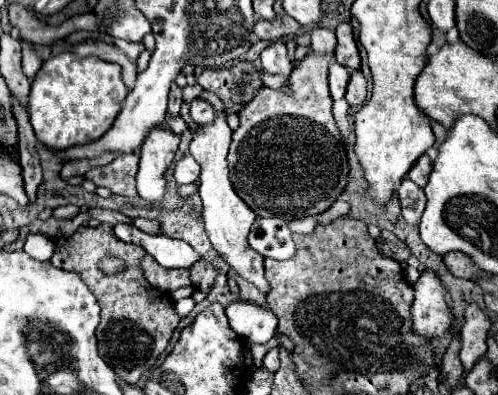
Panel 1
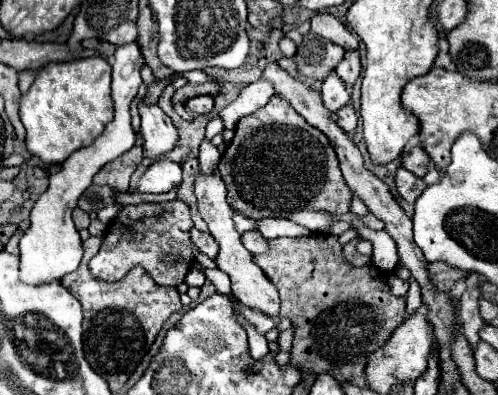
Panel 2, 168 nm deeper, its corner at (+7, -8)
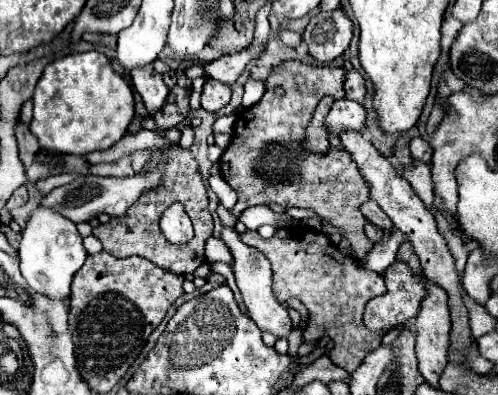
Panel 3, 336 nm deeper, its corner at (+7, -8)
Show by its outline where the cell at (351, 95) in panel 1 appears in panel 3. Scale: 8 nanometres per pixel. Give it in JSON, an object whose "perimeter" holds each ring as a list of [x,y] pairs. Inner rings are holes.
{"perimeter":[[[346,132],[344,136],[340,136],[344,148],[350,152],[352,160],[356,162],[362,178],[368,182],[370,186],[370,198],[388,214],[388,218],[392,220],[394,228],[398,228],[402,234],[406,234],[406,238],[410,240],[410,244],[414,246],[414,252],[418,254],[420,262],[424,264],[424,276],[430,278],[432,282],[440,284],[446,288],[448,298],[450,298],[450,312],[452,312],[452,346],[450,346],[450,362],[460,362],[466,366],[464,356],[458,354],[460,348],[466,348],[472,334],[468,332],[468,312],[462,304],[462,296],[458,290],[458,272],[454,268],[454,258],[442,238],[442,234],[436,228],[436,220],[432,216],[432,212],[424,206],[424,202],[416,196],[416,192],[412,192],[412,186],[398,174],[398,170],[392,166],[392,162],[388,158],[384,158],[374,146],[372,142],[368,142],[360,132]]]}

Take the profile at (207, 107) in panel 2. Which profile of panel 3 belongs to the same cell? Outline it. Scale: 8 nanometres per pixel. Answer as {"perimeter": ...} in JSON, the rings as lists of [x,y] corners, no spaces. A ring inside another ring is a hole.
{"perimeter":[[[208,80],[202,90],[202,108],[208,112],[218,112],[230,102],[230,88],[218,80]]]}

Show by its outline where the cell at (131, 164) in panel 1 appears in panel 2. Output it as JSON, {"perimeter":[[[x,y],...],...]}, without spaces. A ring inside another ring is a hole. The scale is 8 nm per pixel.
{"perimeter":[[[134,146],[128,152],[124,152],[124,156],[118,156],[116,160],[108,162],[96,174],[94,182],[98,186],[110,186],[110,188],[116,188],[118,192],[126,192],[130,186],[130,176],[134,174],[136,166],[142,162],[140,160],[140,148],[142,146]]]}

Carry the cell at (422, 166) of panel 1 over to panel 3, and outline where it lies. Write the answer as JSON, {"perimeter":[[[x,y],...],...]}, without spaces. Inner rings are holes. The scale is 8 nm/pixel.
{"perimeter":[[[412,138],[412,142],[410,142],[410,154],[412,154],[416,160],[430,162],[432,148],[430,148],[430,144],[428,144],[424,138]]]}

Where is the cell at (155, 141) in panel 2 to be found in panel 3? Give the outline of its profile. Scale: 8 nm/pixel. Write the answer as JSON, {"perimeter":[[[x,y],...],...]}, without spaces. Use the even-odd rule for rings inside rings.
{"perimeter":[[[144,64],[138,68],[132,68],[132,80],[146,104],[146,110],[150,114],[158,112],[168,96],[168,86],[164,84],[162,74],[154,70],[154,64]]]}

